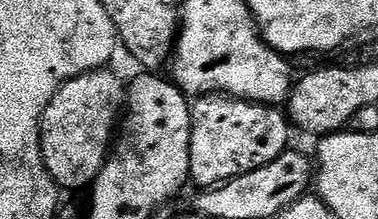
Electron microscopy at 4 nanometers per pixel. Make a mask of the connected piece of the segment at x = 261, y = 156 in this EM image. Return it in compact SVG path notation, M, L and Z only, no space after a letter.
M200 97L195 100L192 107L192 132L190 133L190 179L194 184L197 183L197 188L211 189L219 184L228 182L229 179L250 173L254 169L258 169L262 165L266 165L270 161L274 161L283 151L289 150L288 143L288 127L290 128L289 120L286 118L283 110L266 107L263 103L248 103L245 99L234 99L231 97Z

